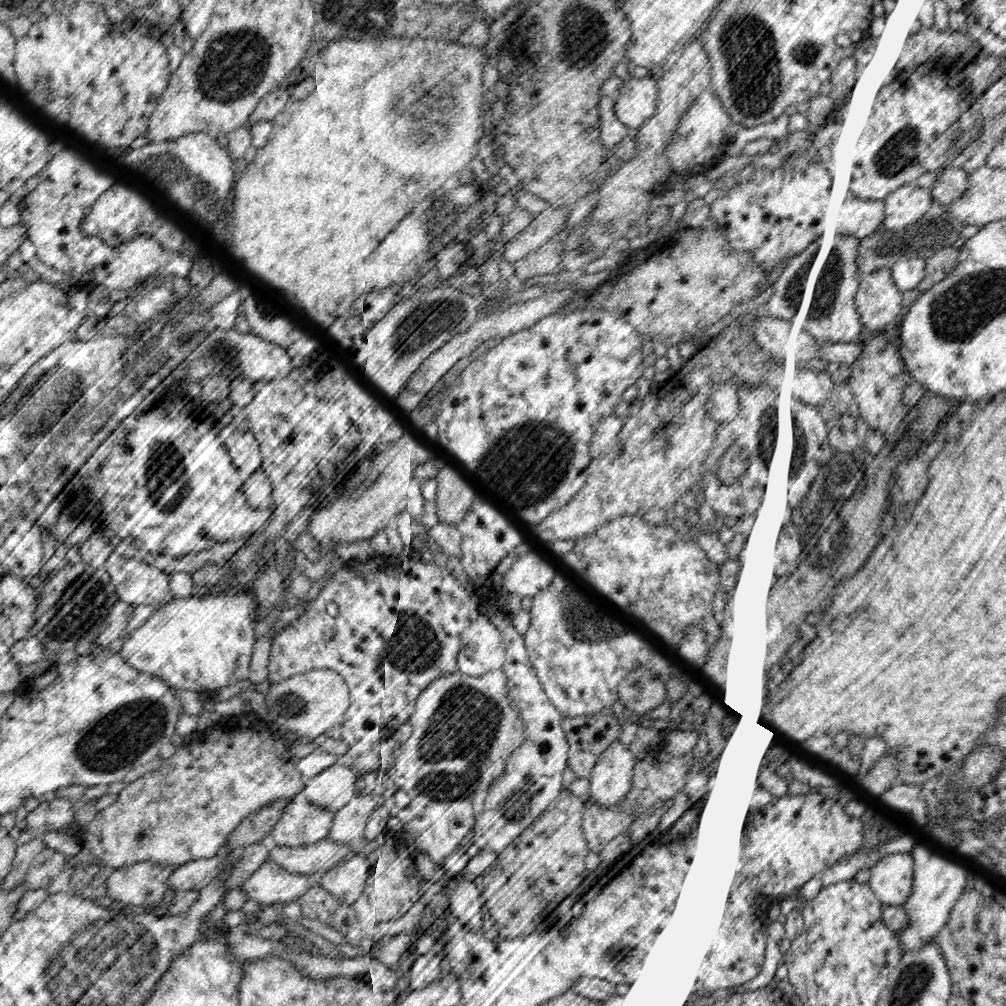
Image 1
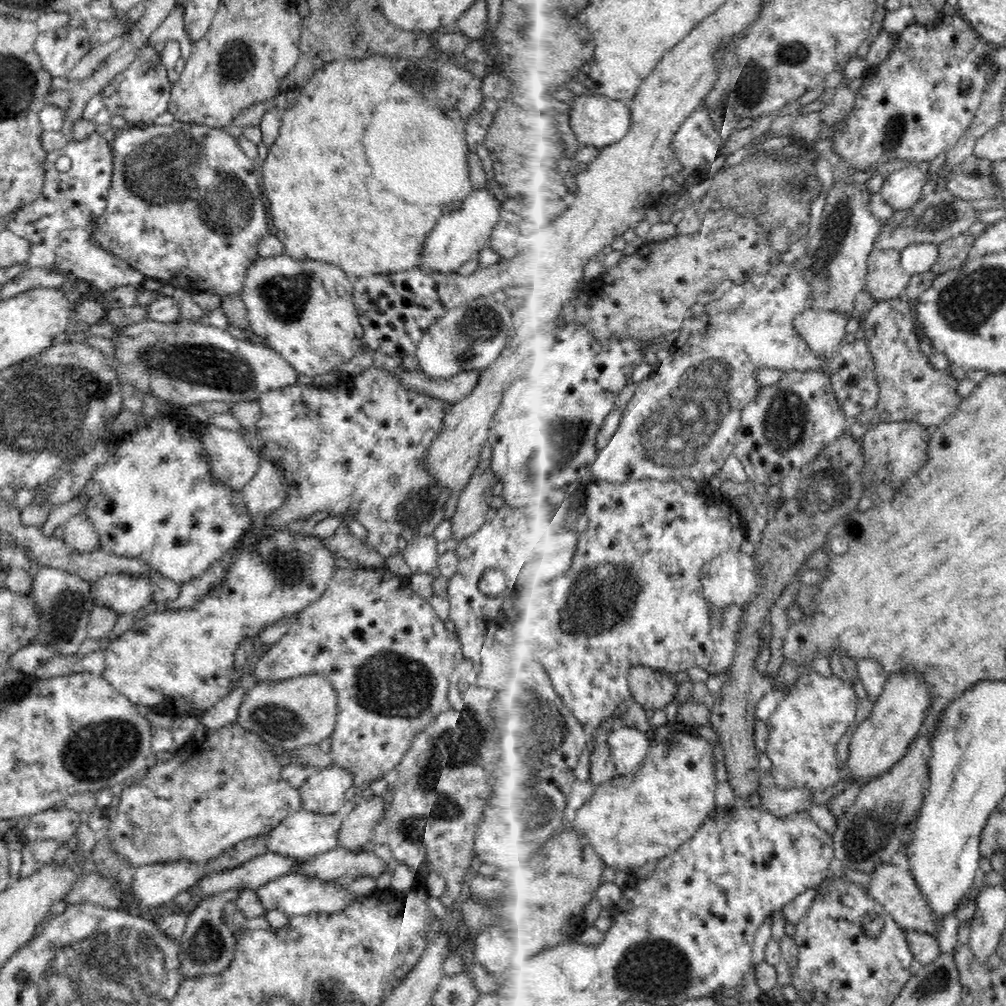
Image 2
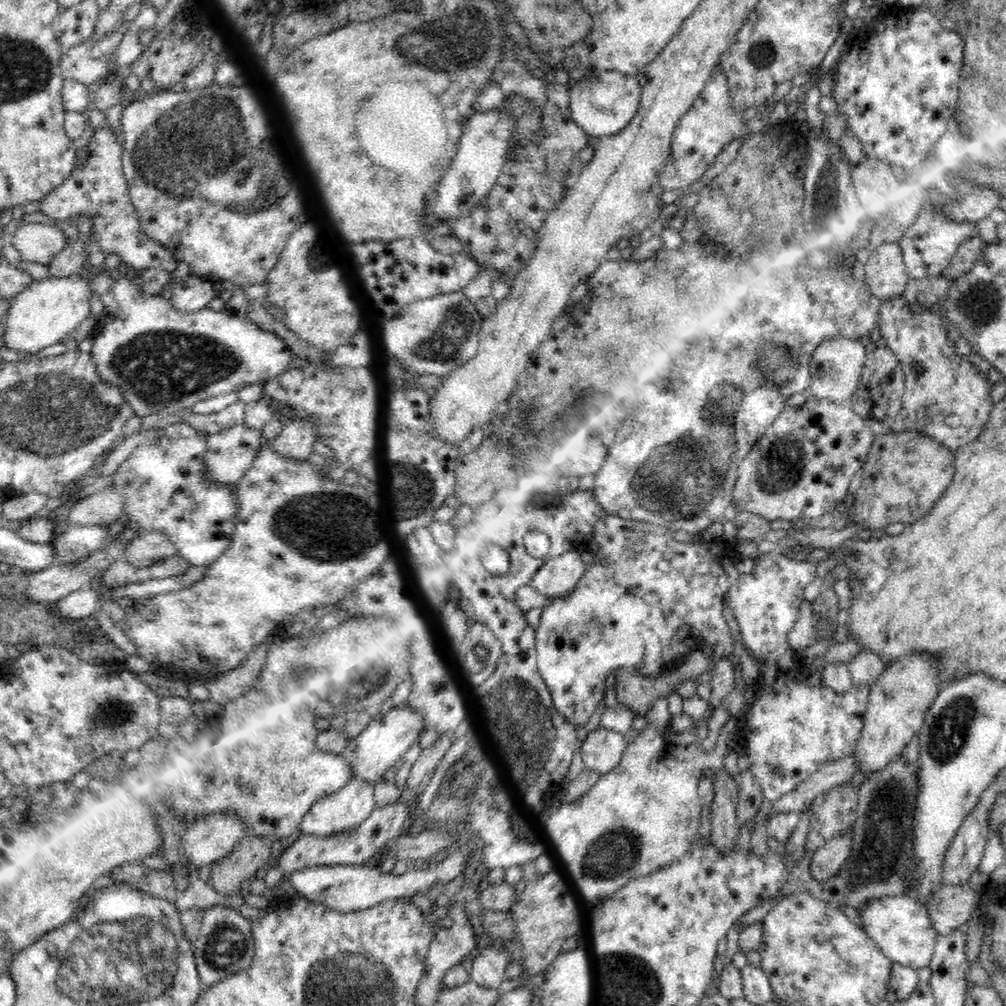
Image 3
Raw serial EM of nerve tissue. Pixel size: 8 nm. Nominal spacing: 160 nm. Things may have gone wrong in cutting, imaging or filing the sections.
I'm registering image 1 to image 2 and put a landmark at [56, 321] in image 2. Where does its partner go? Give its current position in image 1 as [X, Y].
[60, 314]

